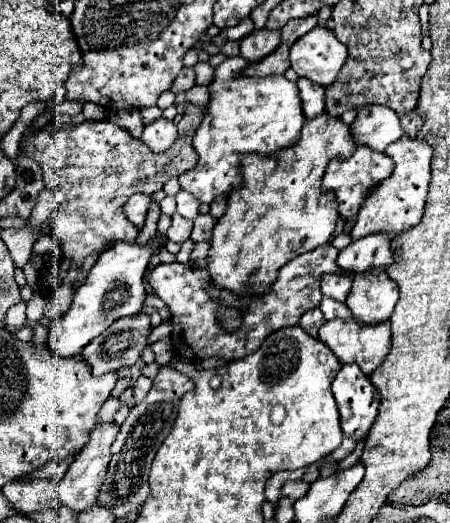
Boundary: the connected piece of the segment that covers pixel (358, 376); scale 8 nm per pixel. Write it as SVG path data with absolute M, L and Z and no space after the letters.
M343 364L343 368L339 370L339 374L335 376L333 384L333 396L337 400L337 408L339 408L339 416L341 416L341 428L343 428L343 442L341 446L327 456L327 460L343 460L347 454L351 454L357 446L357 442L361 438L367 436L367 432L371 430L375 418L377 418L377 408L379 408L379 402L381 402L381 396L379 392L371 386L369 378L359 370L359 366L355 364Z

